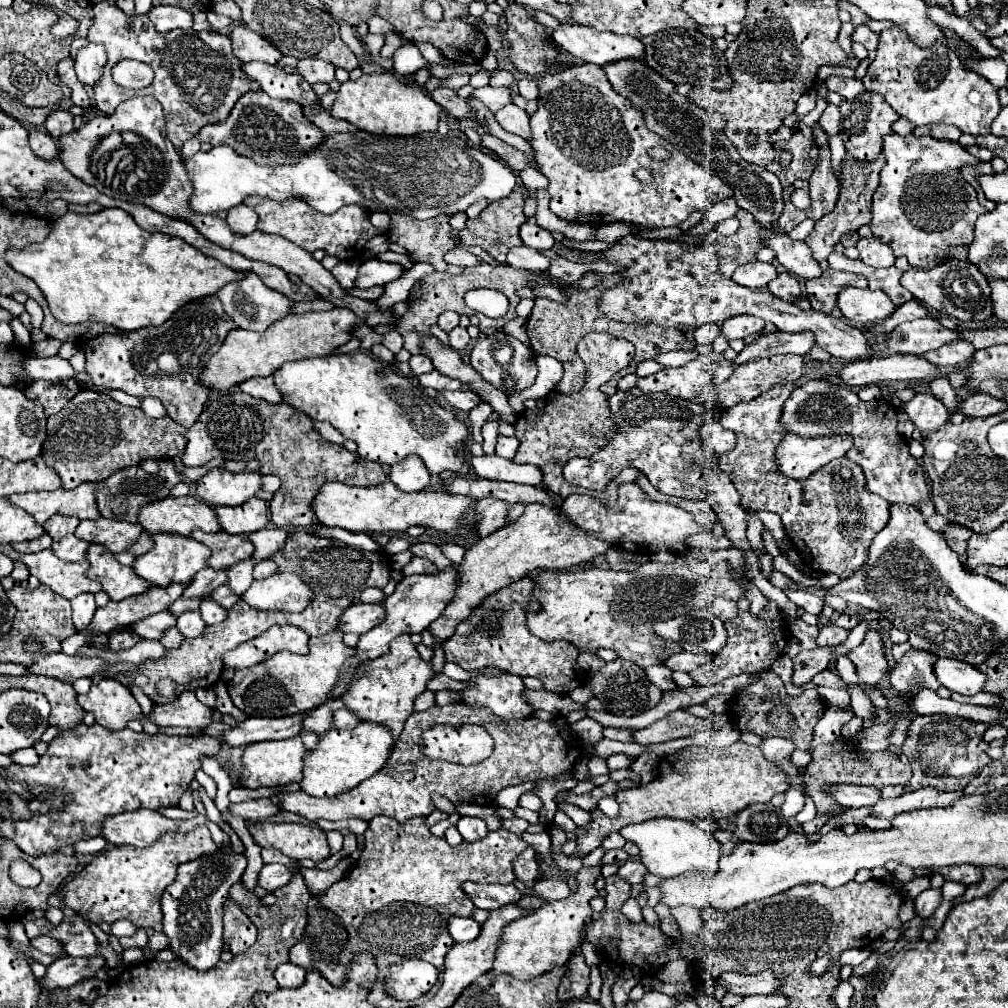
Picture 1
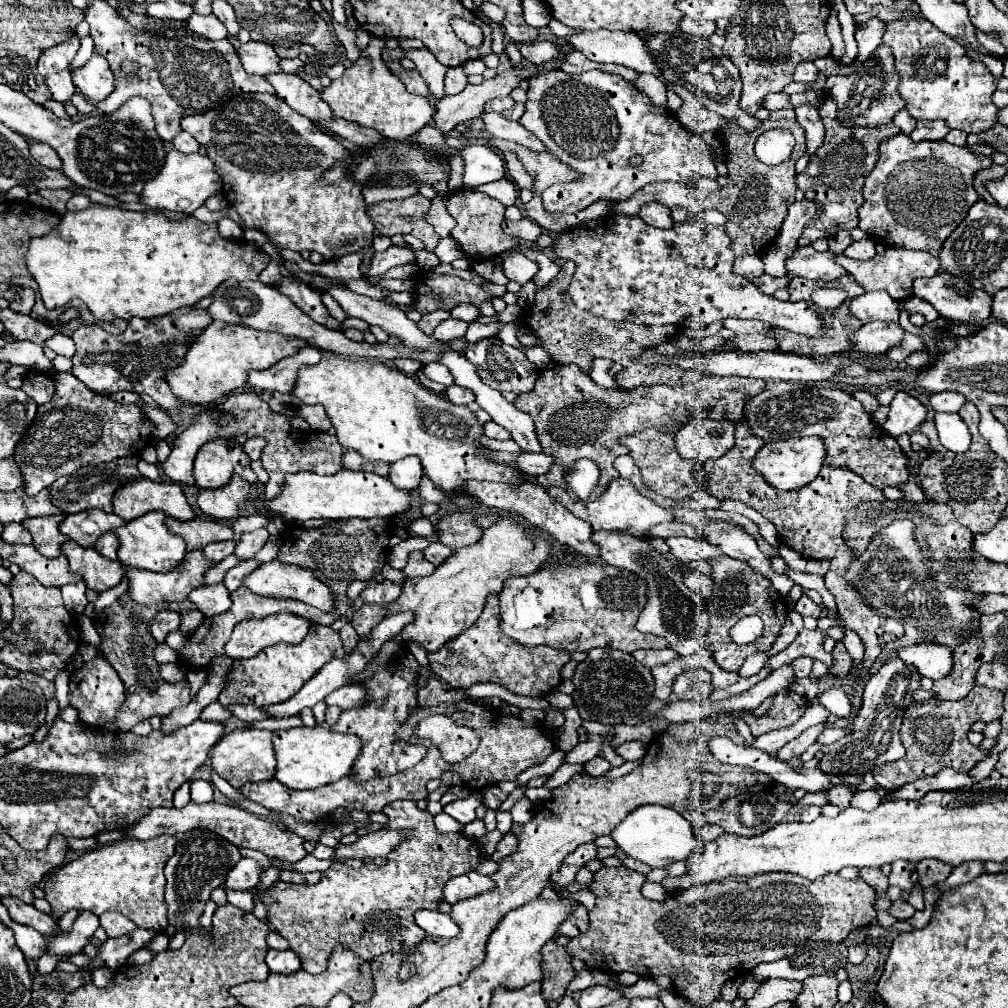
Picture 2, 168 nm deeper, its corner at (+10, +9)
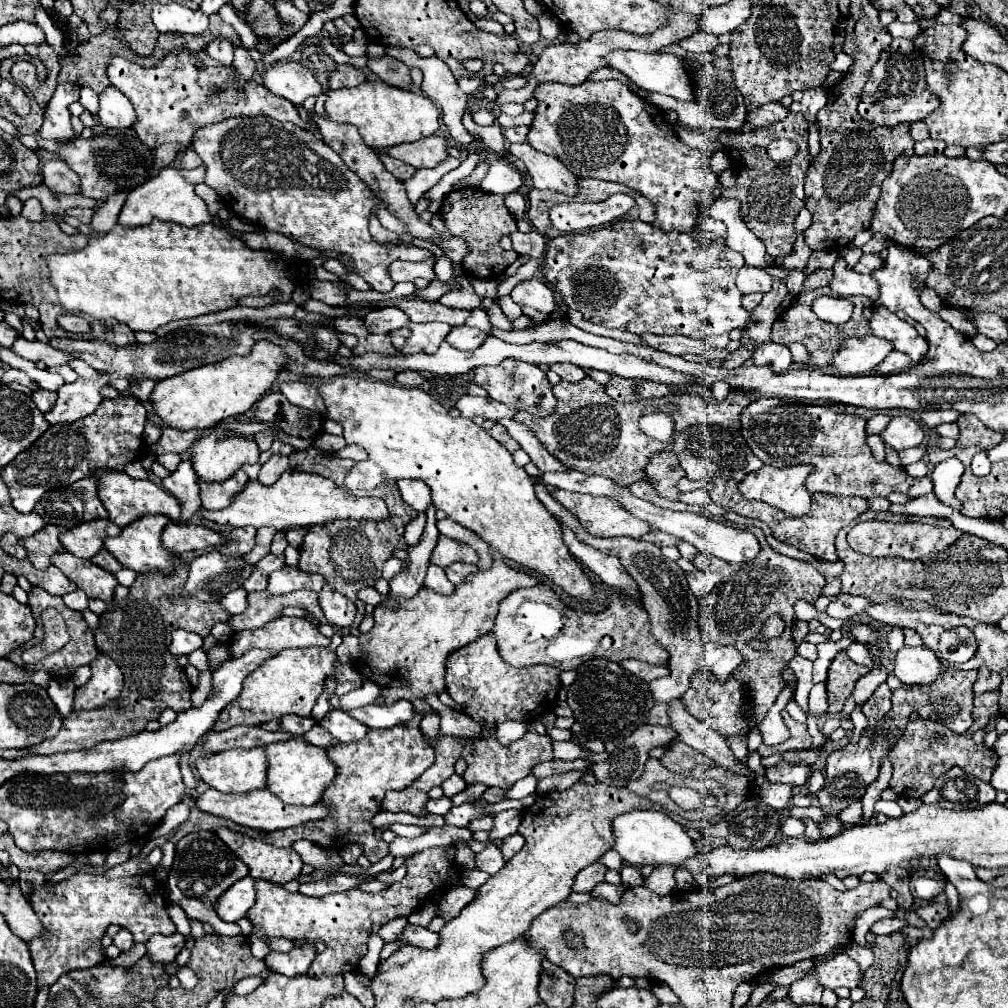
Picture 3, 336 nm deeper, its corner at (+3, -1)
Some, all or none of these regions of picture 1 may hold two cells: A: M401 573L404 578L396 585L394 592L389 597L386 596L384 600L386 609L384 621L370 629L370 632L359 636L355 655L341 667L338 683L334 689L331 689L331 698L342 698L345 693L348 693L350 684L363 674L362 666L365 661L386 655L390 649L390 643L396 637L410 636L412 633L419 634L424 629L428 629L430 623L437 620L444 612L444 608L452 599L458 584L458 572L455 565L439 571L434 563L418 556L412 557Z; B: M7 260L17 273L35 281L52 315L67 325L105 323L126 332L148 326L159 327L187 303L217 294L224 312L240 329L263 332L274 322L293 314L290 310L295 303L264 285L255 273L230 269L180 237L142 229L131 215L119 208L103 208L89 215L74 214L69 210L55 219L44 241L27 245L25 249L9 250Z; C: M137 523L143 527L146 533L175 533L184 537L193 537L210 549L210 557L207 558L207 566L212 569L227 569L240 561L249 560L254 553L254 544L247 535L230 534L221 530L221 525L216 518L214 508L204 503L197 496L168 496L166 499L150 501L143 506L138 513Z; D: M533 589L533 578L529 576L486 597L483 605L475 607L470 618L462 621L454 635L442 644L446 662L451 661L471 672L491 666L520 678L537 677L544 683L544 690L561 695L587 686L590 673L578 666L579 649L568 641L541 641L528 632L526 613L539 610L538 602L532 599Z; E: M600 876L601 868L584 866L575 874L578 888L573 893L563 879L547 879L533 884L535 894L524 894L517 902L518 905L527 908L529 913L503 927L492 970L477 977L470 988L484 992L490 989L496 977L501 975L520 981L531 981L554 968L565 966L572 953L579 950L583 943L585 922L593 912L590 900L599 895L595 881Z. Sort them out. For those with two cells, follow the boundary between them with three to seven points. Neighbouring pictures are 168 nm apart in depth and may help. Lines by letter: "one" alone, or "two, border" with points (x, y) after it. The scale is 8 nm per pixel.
A: two, border (439, 571), (430, 574), (420, 573), (404, 576)
B: two, border (246, 272), (244, 278), (227, 283), (217, 293)
C: two, border (220, 530), (206, 532), (196, 529), (191, 536)
D: one
E: two, border (571, 894), (561, 899), (547, 901), (537, 909), (529, 911)

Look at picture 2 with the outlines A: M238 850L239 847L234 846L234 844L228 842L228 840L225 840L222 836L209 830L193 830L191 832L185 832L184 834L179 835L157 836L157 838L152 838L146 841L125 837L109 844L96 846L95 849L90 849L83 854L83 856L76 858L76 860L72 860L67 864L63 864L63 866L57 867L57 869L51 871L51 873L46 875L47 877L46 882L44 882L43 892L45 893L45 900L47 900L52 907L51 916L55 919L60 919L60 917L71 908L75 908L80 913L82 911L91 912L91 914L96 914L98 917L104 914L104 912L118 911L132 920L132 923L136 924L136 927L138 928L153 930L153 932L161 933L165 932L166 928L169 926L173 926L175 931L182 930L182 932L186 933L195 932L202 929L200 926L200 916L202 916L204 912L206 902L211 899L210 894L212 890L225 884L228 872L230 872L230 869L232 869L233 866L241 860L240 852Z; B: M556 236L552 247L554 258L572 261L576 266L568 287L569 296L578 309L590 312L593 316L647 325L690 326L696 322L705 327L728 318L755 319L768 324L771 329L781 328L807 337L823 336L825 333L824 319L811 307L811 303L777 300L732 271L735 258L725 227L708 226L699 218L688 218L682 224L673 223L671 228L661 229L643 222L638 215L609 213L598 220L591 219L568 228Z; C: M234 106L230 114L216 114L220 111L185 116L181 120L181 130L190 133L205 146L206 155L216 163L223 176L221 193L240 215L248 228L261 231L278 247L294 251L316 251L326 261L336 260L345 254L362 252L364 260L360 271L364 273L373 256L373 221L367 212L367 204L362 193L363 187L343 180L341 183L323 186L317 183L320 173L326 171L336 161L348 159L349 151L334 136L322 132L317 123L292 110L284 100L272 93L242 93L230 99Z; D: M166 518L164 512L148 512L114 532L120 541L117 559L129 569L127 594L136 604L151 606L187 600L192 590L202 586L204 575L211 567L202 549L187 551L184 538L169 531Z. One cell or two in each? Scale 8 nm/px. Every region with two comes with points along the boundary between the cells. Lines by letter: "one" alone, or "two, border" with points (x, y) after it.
A: two, border (177, 835), (174, 851), (163, 867), (165, 879), (164, 901), (167, 923), (169, 925)
B: one
C: one
D: two, border (187, 551), (181, 562), (169, 571), (155, 572), (138, 567), (129, 569)

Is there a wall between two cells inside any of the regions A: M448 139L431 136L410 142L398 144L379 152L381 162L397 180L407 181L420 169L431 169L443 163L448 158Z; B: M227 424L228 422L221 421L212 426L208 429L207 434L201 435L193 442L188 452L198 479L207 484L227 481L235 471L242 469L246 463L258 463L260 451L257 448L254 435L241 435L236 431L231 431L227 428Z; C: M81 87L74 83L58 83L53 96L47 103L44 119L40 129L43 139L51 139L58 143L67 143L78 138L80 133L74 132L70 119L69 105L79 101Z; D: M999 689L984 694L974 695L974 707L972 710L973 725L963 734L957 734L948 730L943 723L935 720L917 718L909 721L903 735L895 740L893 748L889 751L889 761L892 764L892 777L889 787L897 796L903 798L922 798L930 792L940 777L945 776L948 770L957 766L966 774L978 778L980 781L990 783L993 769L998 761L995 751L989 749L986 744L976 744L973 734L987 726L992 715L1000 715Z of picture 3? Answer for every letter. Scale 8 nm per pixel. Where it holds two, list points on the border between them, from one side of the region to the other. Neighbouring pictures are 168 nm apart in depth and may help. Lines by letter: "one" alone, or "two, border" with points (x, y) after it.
A: two, border (383, 152), (404, 161), (416, 170)
B: one
C: one
D: one

